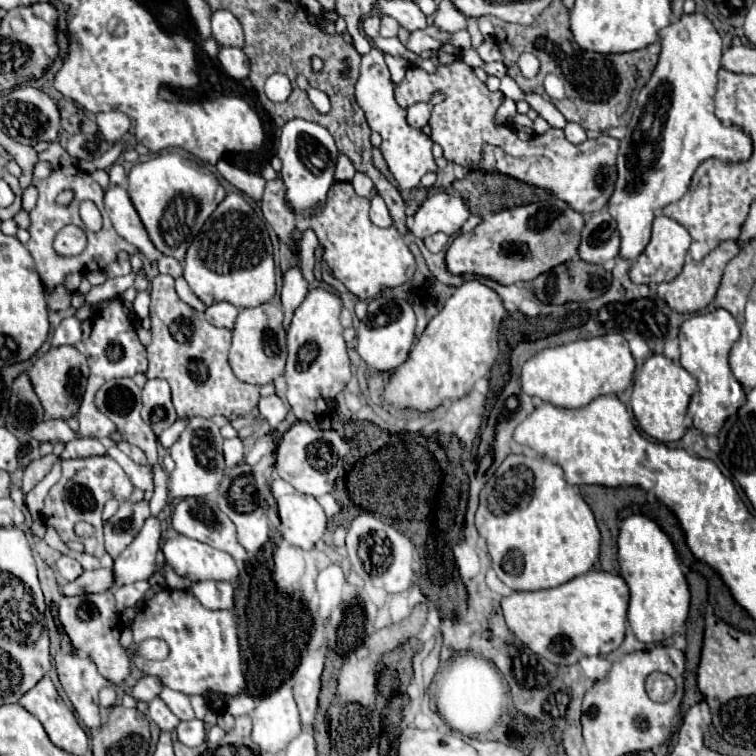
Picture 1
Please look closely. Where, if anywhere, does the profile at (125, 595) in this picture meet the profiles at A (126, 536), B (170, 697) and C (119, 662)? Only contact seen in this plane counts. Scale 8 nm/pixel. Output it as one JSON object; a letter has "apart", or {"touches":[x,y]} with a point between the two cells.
{"A":"apart","B":"apart","C":{"touches":[115,601]}}

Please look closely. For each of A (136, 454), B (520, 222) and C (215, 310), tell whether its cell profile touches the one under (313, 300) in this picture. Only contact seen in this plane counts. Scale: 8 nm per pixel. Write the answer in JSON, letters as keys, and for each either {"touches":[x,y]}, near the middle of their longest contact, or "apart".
{"A":"apart","B":"apart","C":"apart"}

